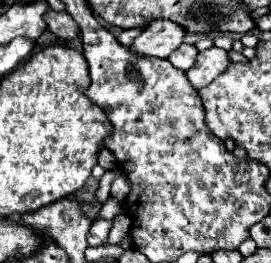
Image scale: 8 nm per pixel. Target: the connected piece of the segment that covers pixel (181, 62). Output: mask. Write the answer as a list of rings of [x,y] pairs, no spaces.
[[[182,44],[176,52],[172,52],[172,56],[168,56],[168,60],[172,62],[172,66],[180,70],[188,70],[196,64],[196,56],[198,56],[198,48],[194,44]]]

